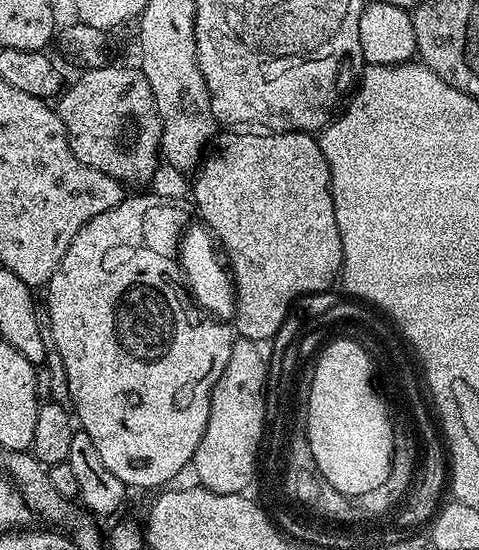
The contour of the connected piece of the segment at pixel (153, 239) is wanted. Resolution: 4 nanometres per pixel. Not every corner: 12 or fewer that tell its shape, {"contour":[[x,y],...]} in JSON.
{"contour":[[188,208],[70,242],[46,328],[129,489],[191,465],[231,323],[168,276]]}

